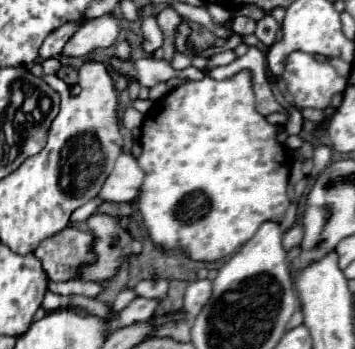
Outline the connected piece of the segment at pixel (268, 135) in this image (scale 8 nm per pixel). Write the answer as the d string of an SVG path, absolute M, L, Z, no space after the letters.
M243 69L235 73L231 79L225 81L215 81L209 75L205 75L199 81L185 81L171 93L167 93L161 101L153 103L153 107L147 111L143 127L141 127L141 147L143 153L139 157L139 167L145 171L145 179L141 185L141 191L137 195L137 207L143 219L143 225L151 237L153 243L163 247L165 251L169 249L185 249L191 259L195 261L215 261L219 257L235 253L253 233L259 229L261 223L265 221L281 221L287 207L289 207L289 197L287 197L287 181L289 181L289 151L277 143L277 127L267 123L261 113L255 109L255 95L253 95L253 83L251 83L251 71Z

